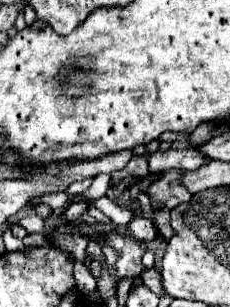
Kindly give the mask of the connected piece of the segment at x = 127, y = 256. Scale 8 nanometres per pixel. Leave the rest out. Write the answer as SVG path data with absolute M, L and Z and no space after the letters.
M111 232L111 236L95 236L99 242L109 242L117 252L119 252L119 262L117 262L117 274L119 278L127 276L139 276L143 272L141 258L145 254L145 246L133 238L119 236Z

